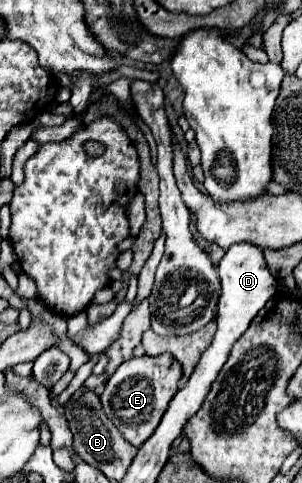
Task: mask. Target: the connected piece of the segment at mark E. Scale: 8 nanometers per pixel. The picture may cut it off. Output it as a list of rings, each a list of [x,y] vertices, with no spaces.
[[[159,354],[159,356],[141,356],[131,358],[123,362],[117,372],[109,378],[105,384],[105,396],[101,394],[101,404],[111,418],[111,422],[117,426],[119,432],[133,444],[141,446],[159,426],[171,398],[179,390],[179,378],[181,378],[181,364],[171,354]]]

